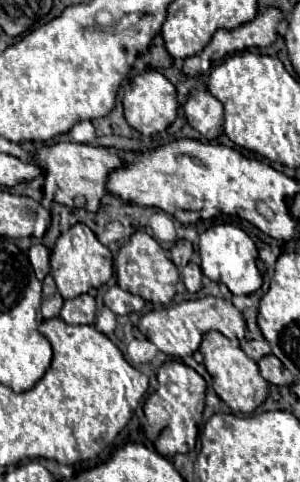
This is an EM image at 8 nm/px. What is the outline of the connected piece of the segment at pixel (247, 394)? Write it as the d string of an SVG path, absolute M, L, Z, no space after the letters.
M209 331L203 335L201 347L199 351L203 353L203 365L207 369L207 373L211 375L213 380L212 387L215 393L233 409L239 413L253 413L265 399L267 399L267 389L269 383L261 377L259 367L253 359L249 359L243 349L229 341L225 335L221 335L219 331Z

